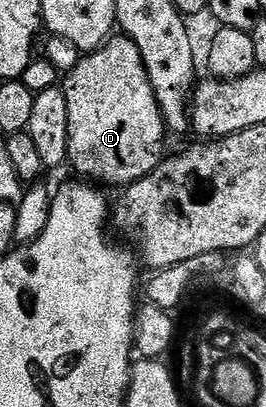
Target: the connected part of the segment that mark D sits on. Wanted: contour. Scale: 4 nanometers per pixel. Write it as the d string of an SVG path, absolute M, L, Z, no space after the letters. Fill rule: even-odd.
M113 34L101 47L82 55L78 64L64 77L63 91L67 98L69 123L68 163L73 164L74 170L81 175L78 177L101 186L128 186L161 165L167 152L164 144L165 136L167 137L165 119L155 98L155 90L151 90L151 78L147 78L143 54L139 54L139 46L135 46L135 42L131 42L128 36Z

